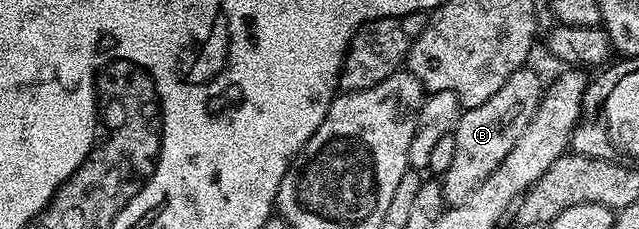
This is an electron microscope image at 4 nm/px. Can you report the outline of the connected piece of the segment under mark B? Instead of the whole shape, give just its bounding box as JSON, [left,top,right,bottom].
[441,66,543,205]

